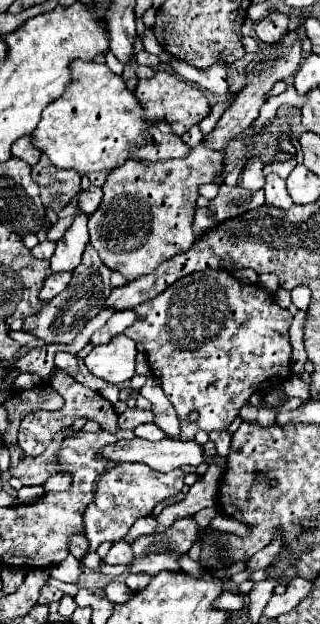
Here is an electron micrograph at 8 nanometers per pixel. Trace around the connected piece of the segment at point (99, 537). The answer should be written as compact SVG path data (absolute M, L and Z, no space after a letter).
M135 462L115 464L111 470L101 474L95 488L95 498L87 506L83 518L85 536L89 540L89 552L95 552L103 542L123 540L137 518L149 516L159 502L181 492L183 478L185 474L181 468L171 470L169 474L157 474L157 470L149 470L149 466L135 464Z

